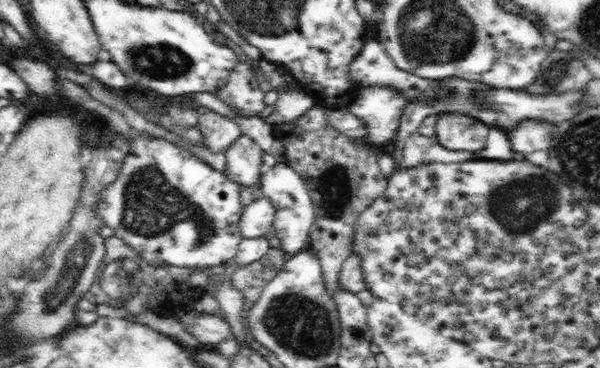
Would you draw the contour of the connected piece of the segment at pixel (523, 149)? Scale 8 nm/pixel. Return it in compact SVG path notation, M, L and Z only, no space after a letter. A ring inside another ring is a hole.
M526 118L517 123L516 129L510 131L512 149L518 153L534 153L534 151L548 150L548 137L552 137L555 124L552 122L538 122Z

